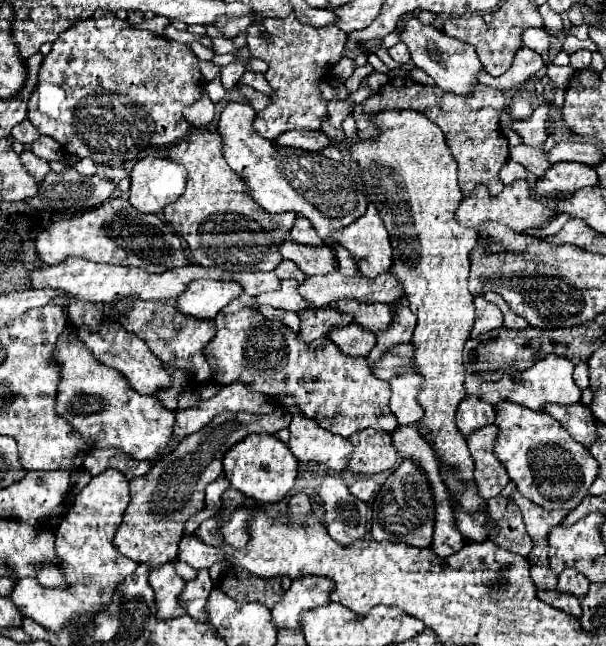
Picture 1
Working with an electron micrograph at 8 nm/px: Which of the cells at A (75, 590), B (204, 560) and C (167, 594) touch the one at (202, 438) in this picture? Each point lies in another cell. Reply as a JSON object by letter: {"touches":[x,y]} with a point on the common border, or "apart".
{"A":{"touches":[121,523]},"B":{"touches":[178,547]},"C":{"touches":[162,564]}}

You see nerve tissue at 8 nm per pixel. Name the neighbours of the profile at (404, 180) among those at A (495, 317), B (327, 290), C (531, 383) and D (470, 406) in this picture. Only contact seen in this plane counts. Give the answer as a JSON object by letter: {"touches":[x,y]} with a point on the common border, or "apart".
{"A":{"touches":[474,318]},"B":{"touches":[398,282]},"C":{"touches":[464,386]},"D":{"touches":[455,420]}}

